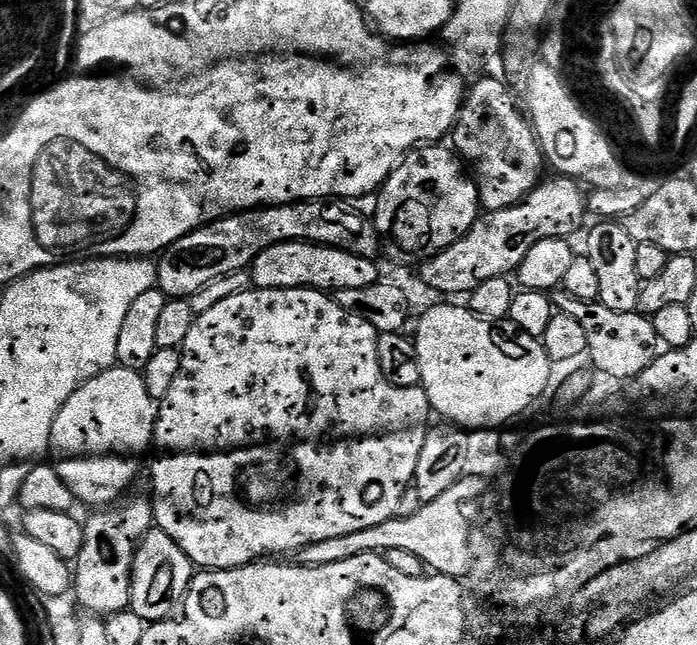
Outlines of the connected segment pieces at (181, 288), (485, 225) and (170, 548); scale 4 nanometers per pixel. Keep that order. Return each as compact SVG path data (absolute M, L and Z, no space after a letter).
M333 198L273 204L223 216L171 244L156 264L156 283L169 298L191 298L195 292L210 286L210 282L251 269L258 254L275 244L325 244L327 248L346 250L358 258L379 261L382 245L375 219L371 215L363 216L356 207L355 203Z
M559 174L551 177L553 180L541 179L536 187L517 204L509 204L508 207L497 212L485 211L477 216L474 226L464 236L458 237L449 248L443 248L438 255L419 265L420 280L428 288L441 292L441 297L456 298L452 296L467 297L482 282L490 282L490 278L499 276L511 277L519 269L522 258L530 254L530 246L538 246L546 238L568 238L571 232L583 229L584 216L586 217L586 192L571 176Z
M159 530L148 532L138 546L132 567L131 611L141 616L145 622L163 622L169 619L183 605L193 575L194 566L190 558L186 558L170 534Z

